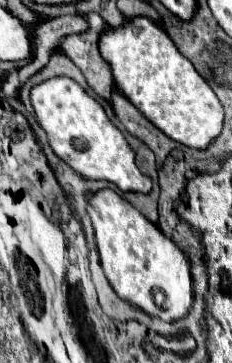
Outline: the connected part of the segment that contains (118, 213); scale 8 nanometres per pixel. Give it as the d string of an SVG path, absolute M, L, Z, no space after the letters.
M99 189L89 195L87 215L95 229L101 267L117 295L163 321L187 315L193 301L189 261L161 229L111 189Z

